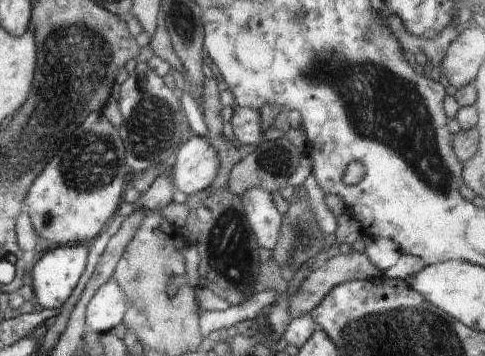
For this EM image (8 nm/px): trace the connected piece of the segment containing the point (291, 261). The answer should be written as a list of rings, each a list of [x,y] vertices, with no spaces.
[[[296,184],[282,187],[279,190],[280,195],[289,203],[289,208],[281,221],[279,238],[274,246],[274,262],[280,269],[288,267],[295,274],[297,269],[300,269],[303,263],[308,263],[310,259],[315,259],[315,256],[325,248],[333,249],[333,236],[328,235],[318,225],[314,210],[310,207],[308,196],[300,197]]]

